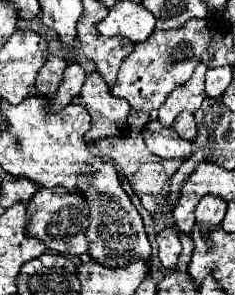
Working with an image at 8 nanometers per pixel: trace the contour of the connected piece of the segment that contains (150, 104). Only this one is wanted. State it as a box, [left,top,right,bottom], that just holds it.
[111,18,217,110]

